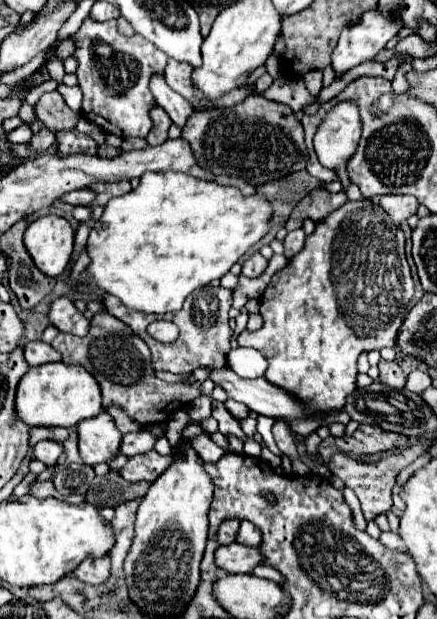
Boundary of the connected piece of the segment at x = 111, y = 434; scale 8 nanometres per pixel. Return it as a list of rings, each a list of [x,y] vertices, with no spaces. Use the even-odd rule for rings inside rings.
[[[101,412],[97,418],[89,418],[77,424],[79,454],[85,464],[95,466],[99,462],[109,462],[119,454],[119,444],[123,434],[117,430],[113,418]]]

